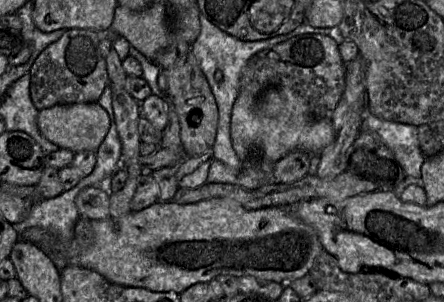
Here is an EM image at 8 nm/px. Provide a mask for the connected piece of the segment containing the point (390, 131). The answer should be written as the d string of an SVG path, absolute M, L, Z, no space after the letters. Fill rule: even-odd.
M371 113L364 115L363 129L369 129L392 151L406 176L421 177L421 167L426 160L418 140L418 127L387 121Z

